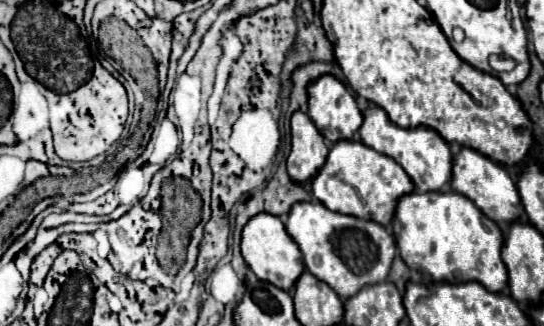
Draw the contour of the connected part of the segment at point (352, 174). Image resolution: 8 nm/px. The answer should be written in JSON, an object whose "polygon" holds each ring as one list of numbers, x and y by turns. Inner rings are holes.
{"polygon":[[339,140,327,154,325,164,311,180,313,194,319,202,323,202,329,210,351,214,357,218,369,218,377,224,387,226,389,218,393,218,393,202,401,198,401,194,409,194,413,190,411,178,401,170,393,158,375,152,357,140]]}

